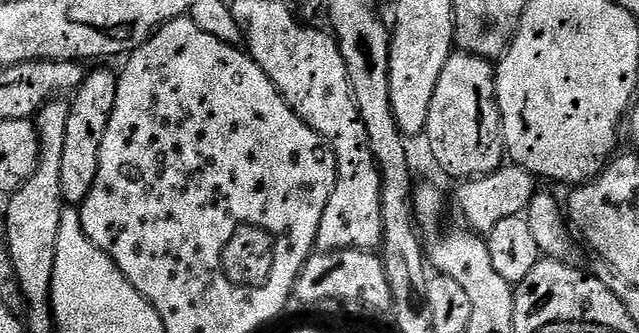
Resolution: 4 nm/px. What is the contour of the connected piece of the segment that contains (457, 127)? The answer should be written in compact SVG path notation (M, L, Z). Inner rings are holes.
M463 51L449 57L447 66L443 66L443 74L439 74L435 98L431 98L431 114L427 114L424 135L429 136L429 152L433 155L434 162L449 176L461 176L460 178L486 176L506 163L501 111L497 105L497 78L494 65L486 57L470 56L468 52Z

